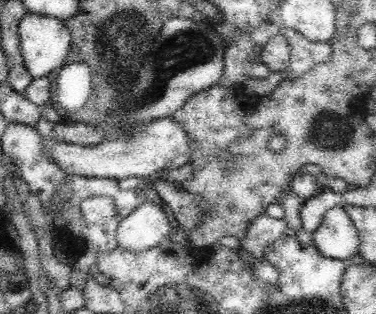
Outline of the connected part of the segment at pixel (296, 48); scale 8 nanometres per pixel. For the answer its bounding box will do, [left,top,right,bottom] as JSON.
[280,27,332,79]

